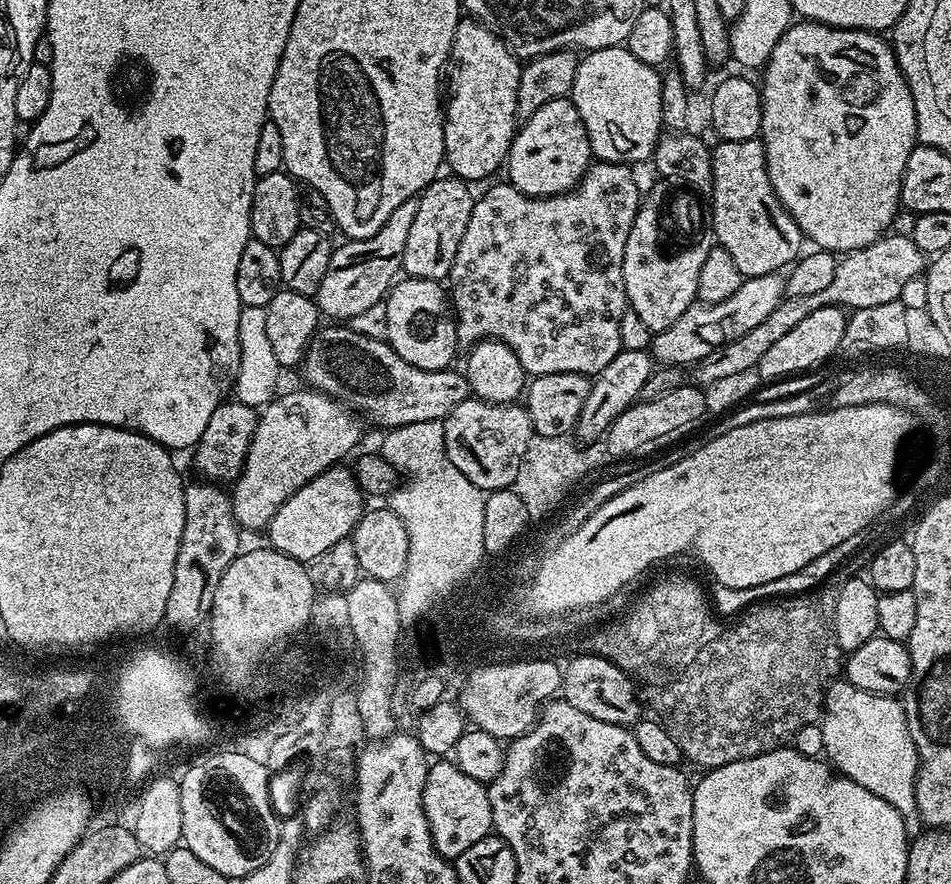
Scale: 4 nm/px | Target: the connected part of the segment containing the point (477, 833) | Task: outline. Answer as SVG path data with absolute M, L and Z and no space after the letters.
M437 759L429 767L422 790L422 806L434 846L438 854L449 862L456 861L462 850L470 850L474 842L482 842L482 838L493 831L487 787L481 781L470 778L470 774L462 774L451 759Z

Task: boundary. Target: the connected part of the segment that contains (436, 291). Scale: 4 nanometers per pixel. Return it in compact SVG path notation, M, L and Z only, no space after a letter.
M400 278L393 283L386 299L383 301L386 310L386 339L388 345L410 366L418 366L422 370L445 370L448 364L458 353L456 343L456 321L454 313L446 299L446 288L439 280L427 280L426 278Z

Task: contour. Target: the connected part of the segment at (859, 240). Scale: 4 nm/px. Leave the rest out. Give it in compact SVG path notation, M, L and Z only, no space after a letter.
M812 20L793 23L792 27L780 35L780 40L772 47L768 63L762 68L764 84L760 88L762 102L762 126L758 139L764 143L764 157L770 178L770 186L780 200L780 205L792 215L809 241L813 240L817 249L824 249L833 254L847 254L870 246L875 240L889 231L896 208L901 207L900 183L906 162L918 141L916 138L916 115L914 100L910 94L908 80L896 61L895 51L883 35L875 32L863 32L853 28L835 28L825 24L815 24Z

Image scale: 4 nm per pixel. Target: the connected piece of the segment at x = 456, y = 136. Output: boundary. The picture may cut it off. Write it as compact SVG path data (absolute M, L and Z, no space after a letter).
M471 18L461 19L459 26L454 30L454 42L452 43L452 49L448 55L448 63L446 65L446 111L443 113L444 117L444 159L447 167L460 179L469 182L475 182L475 180L484 180L487 176L492 176L496 171L505 167L508 159L508 151L512 145L512 138L518 131L518 121L516 118L515 104L516 95L518 94L518 84L520 78L520 71L522 64L517 57L513 56L512 49L500 39L499 35L493 29L487 28L485 24L480 23L478 20Z

